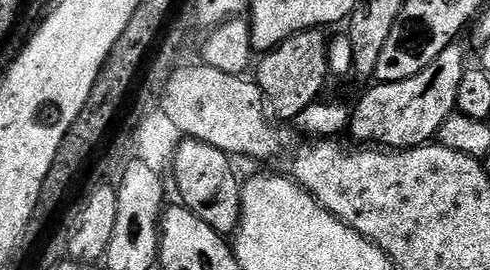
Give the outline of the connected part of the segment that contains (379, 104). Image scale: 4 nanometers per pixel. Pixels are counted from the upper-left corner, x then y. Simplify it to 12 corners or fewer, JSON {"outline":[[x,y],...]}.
{"outline":[[453,43],[418,75],[373,84],[353,142],[427,145],[456,112],[466,68]]}

